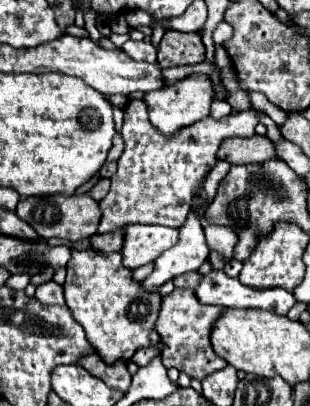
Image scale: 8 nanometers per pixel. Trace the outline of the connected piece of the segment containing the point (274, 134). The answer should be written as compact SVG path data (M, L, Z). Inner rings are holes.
M259 113L260 122L267 128L266 136L269 137L273 142L278 142L283 139L283 136L270 117L268 115Z

